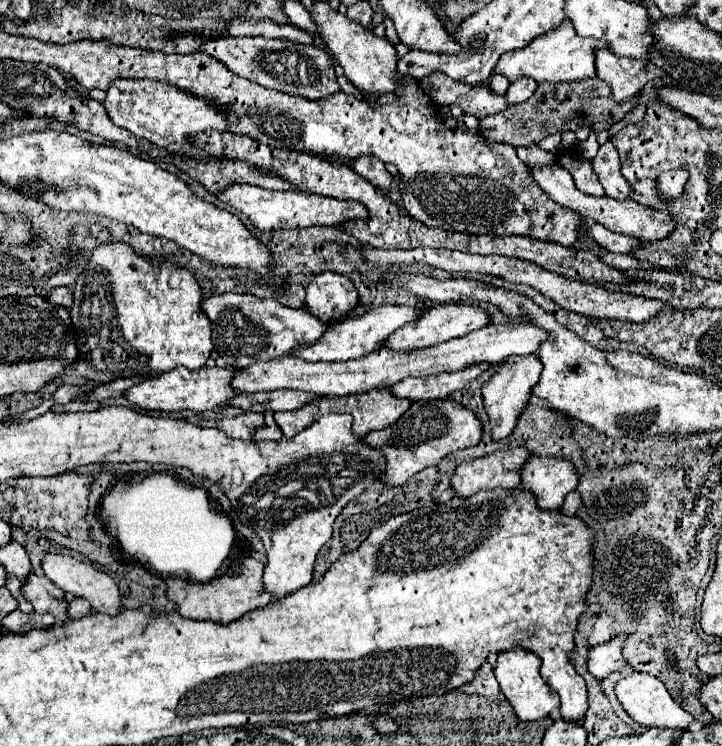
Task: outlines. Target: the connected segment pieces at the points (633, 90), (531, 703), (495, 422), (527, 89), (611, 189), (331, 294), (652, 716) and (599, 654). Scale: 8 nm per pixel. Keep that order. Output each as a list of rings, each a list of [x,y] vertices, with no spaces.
[[[596,50],[596,76],[612,88],[614,100],[632,100],[654,78],[666,78],[668,74],[648,62],[634,58],[618,58],[610,50]]]
[[[514,648],[510,652],[502,652],[502,656],[498,656],[494,676],[500,684],[500,690],[504,692],[506,700],[510,702],[510,706],[514,708],[514,712],[520,720],[546,718],[546,716],[550,716],[550,712],[558,710],[558,706],[560,706],[560,696],[554,690],[550,690],[548,684],[544,682],[544,678],[540,676],[538,656],[524,648]]]
[[[530,354],[530,356],[510,356],[510,358],[506,358],[498,366],[496,374],[492,376],[492,380],[482,388],[482,398],[484,398],[486,412],[490,416],[492,438],[494,440],[502,440],[502,438],[506,438],[514,430],[520,412],[528,404],[532,386],[540,380],[540,372],[542,372],[542,362],[540,362],[540,358],[536,354]]]
[[[524,78],[522,80],[514,80],[514,84],[510,84],[508,92],[506,92],[506,98],[510,104],[518,104],[518,102],[526,102],[530,94],[534,94],[538,86],[535,80],[530,80],[530,78]]]
[[[608,140],[606,144],[600,146],[596,158],[592,160],[594,172],[598,174],[606,196],[614,200],[626,200],[632,198],[632,188],[620,174],[620,160],[618,160],[618,150],[614,144]]]
[[[322,272],[306,288],[306,306],[320,320],[340,320],[358,304],[358,292],[350,278],[338,272]]]
[[[634,672],[616,684],[616,696],[624,710],[642,726],[662,726],[662,728],[688,728],[694,720],[666,690],[662,680],[648,676],[646,672]]]
[[[626,634],[616,636],[610,642],[604,642],[604,644],[598,644],[596,648],[592,648],[590,658],[588,658],[590,674],[596,676],[598,680],[604,680],[608,674],[624,668],[626,666],[626,658],[622,656],[624,642],[626,642]]]

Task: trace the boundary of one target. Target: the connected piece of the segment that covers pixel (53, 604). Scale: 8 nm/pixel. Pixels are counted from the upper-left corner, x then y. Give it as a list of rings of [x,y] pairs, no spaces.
[[[32,572],[30,580],[26,580],[26,584],[22,584],[22,596],[32,602],[34,612],[38,612],[38,614],[50,612],[60,622],[68,620],[66,618],[68,604],[64,602],[64,592],[60,588],[56,588],[54,584],[50,584],[50,580],[46,580],[46,576]]]

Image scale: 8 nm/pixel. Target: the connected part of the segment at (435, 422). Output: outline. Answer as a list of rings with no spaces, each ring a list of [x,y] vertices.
[[[416,400],[408,412],[396,420],[394,426],[376,430],[364,436],[370,446],[376,446],[384,452],[388,464],[384,482],[388,486],[400,486],[416,472],[436,466],[444,456],[460,448],[478,446],[482,440],[482,422],[474,416],[472,408],[458,404],[456,400]]]

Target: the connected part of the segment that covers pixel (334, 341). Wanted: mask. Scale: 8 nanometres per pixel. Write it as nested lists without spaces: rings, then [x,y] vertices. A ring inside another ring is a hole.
[[[382,304],[378,308],[370,308],[364,314],[356,316],[356,318],[344,318],[342,322],[338,322],[336,326],[328,328],[326,334],[322,336],[322,340],[318,340],[312,346],[300,346],[294,354],[316,362],[316,360],[328,360],[328,362],[338,362],[338,360],[352,360],[352,358],[362,358],[370,352],[380,350],[386,344],[386,338],[396,332],[398,328],[410,324],[412,320],[418,320],[418,316],[422,316],[422,310],[418,310],[416,306],[396,306],[396,304]]]

